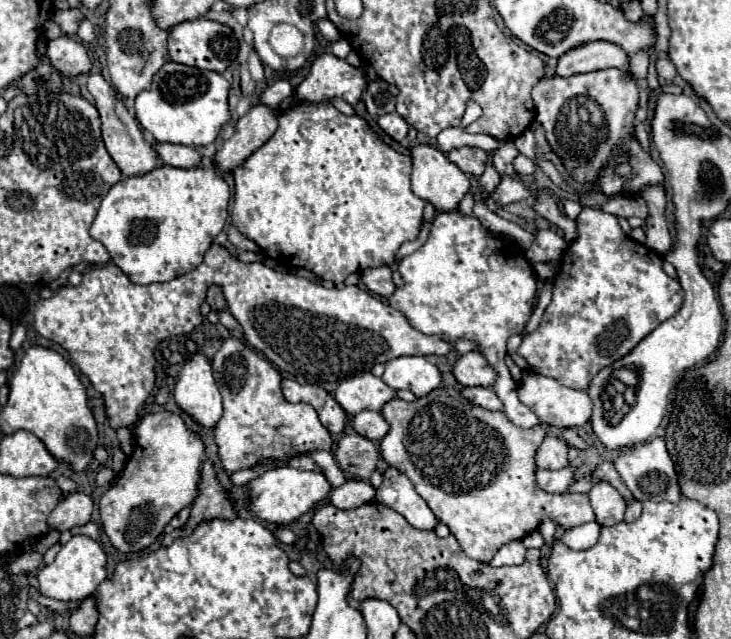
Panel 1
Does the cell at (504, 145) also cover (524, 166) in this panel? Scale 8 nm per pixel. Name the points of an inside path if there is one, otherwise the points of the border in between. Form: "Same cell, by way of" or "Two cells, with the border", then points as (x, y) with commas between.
Two cells, with the border (520, 153), (515, 157), (512, 165), (513, 169), (523, 178)

